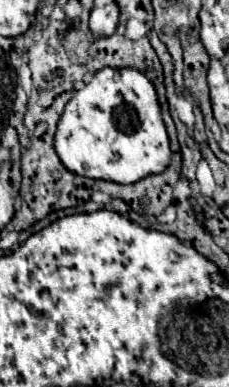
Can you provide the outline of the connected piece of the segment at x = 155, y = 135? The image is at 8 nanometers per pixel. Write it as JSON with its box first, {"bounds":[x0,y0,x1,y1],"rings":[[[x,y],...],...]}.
{"bounds":[55,68,171,184],"rings":[[[103,68],[95,72],[93,80],[77,90],[65,106],[55,132],[55,150],[67,170],[93,180],[133,184],[149,174],[159,174],[169,166],[171,150],[155,86],[133,68]]]}

